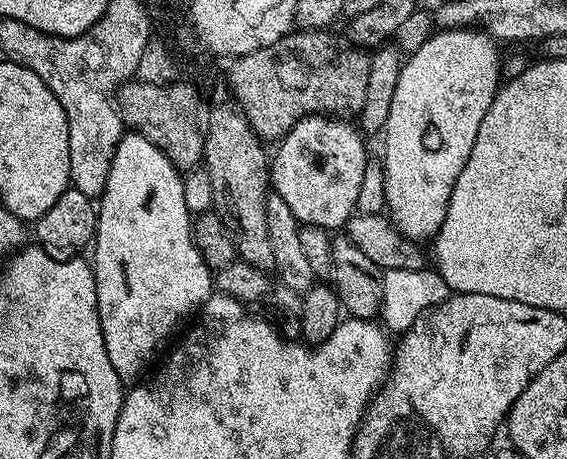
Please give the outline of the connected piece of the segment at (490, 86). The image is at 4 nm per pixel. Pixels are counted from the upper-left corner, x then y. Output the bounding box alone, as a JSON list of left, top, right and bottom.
[383,29,503,244]

